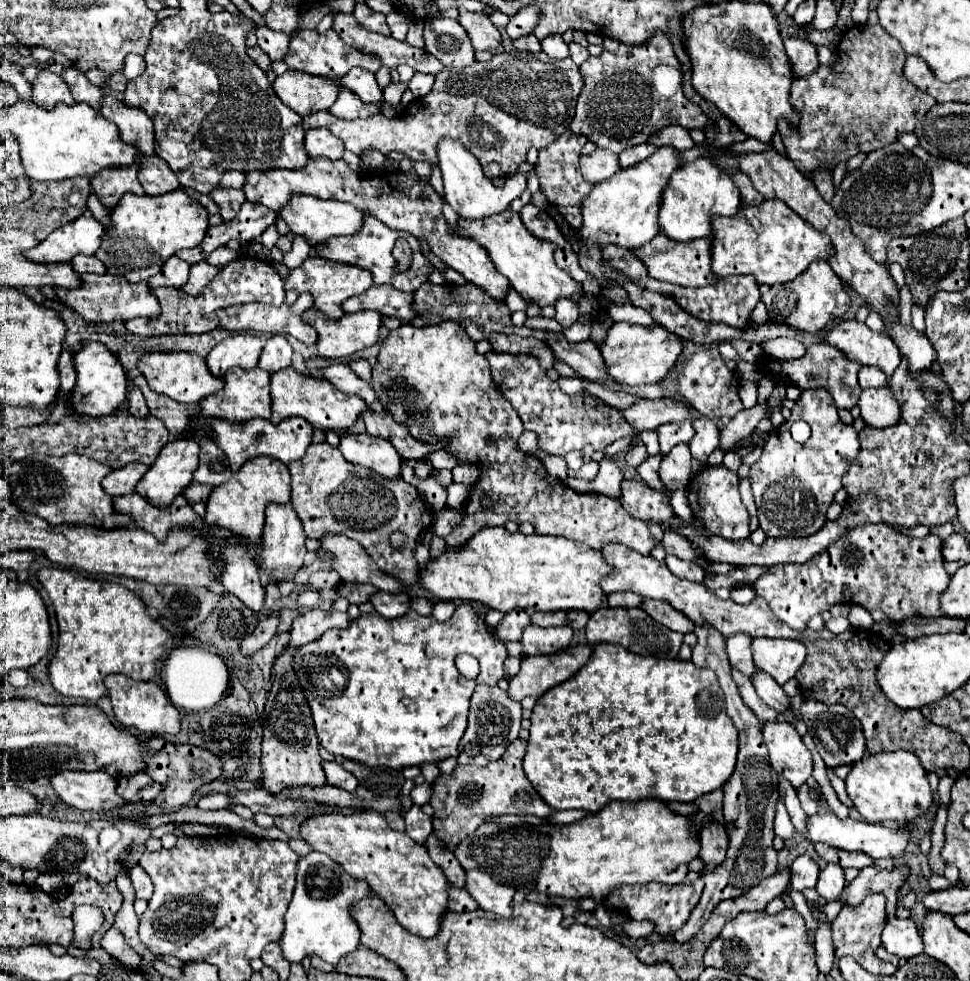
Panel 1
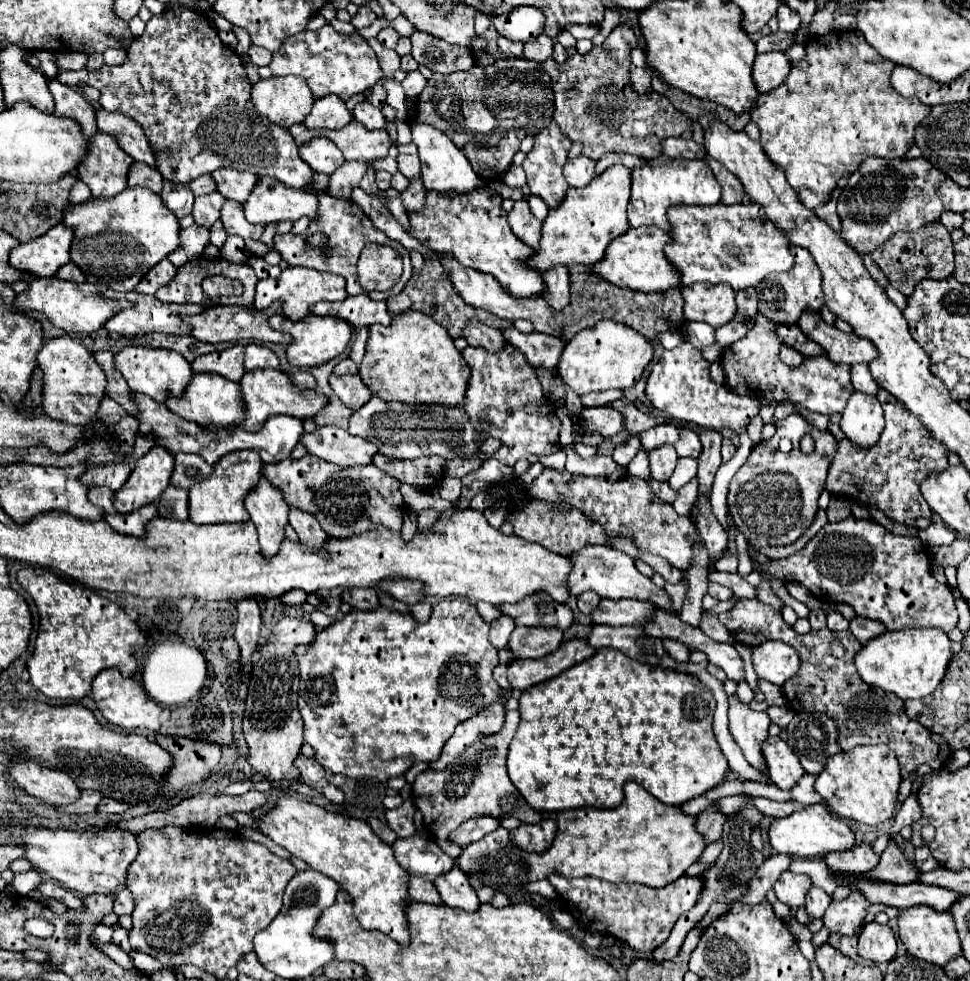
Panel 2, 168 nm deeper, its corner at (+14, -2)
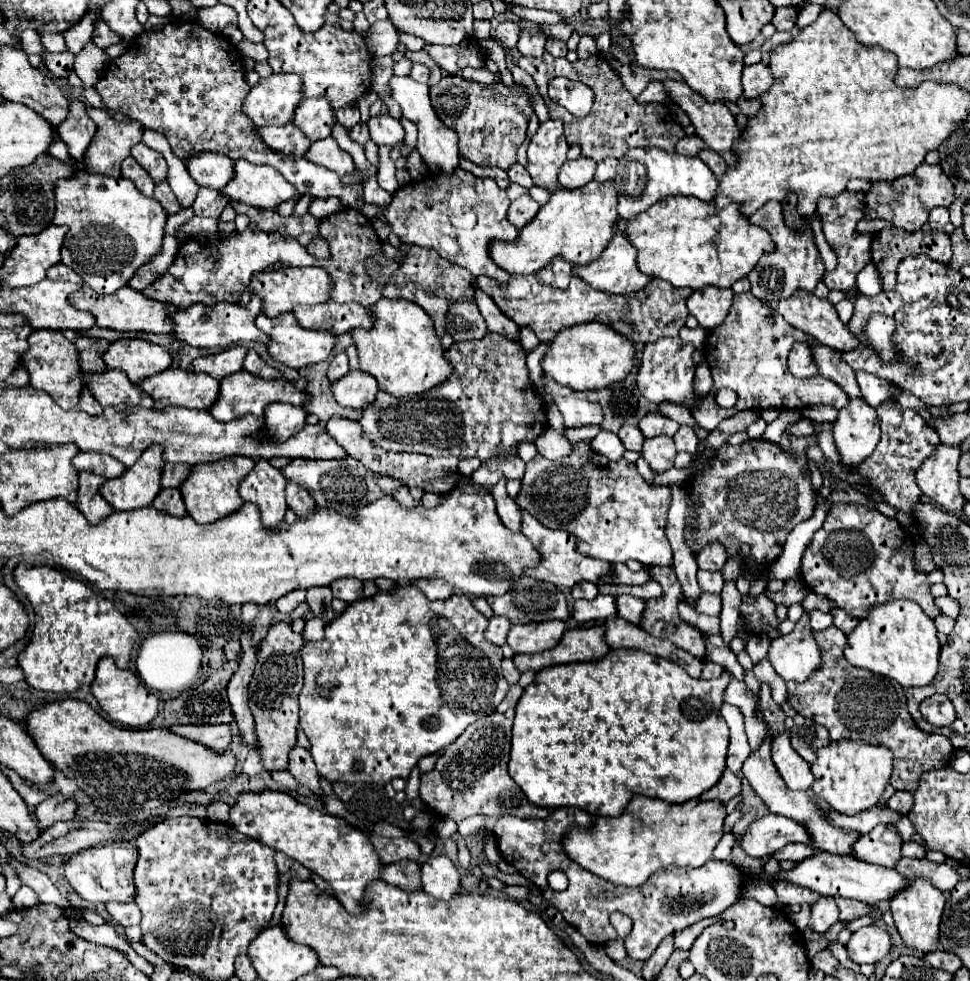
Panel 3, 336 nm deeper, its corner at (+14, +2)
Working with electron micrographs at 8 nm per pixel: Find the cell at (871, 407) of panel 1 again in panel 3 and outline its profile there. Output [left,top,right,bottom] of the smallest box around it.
[833,399,879,465]

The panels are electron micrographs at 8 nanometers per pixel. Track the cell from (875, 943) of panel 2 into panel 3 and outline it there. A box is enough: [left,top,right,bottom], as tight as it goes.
[847,925,891,963]

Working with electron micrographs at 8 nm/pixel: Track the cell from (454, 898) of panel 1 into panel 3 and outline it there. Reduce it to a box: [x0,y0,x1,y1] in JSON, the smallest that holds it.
[381,861,421,893]

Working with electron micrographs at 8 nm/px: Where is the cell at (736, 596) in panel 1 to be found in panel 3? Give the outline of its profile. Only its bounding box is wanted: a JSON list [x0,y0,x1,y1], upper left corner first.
[697,571,725,593]

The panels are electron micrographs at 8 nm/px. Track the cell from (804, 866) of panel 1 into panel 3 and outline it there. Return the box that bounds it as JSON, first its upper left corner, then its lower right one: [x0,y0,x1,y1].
[775,881,819,905]

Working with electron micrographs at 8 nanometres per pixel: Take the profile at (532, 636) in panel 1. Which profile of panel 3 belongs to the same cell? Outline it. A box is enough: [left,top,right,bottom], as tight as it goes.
[507,619,565,653]

